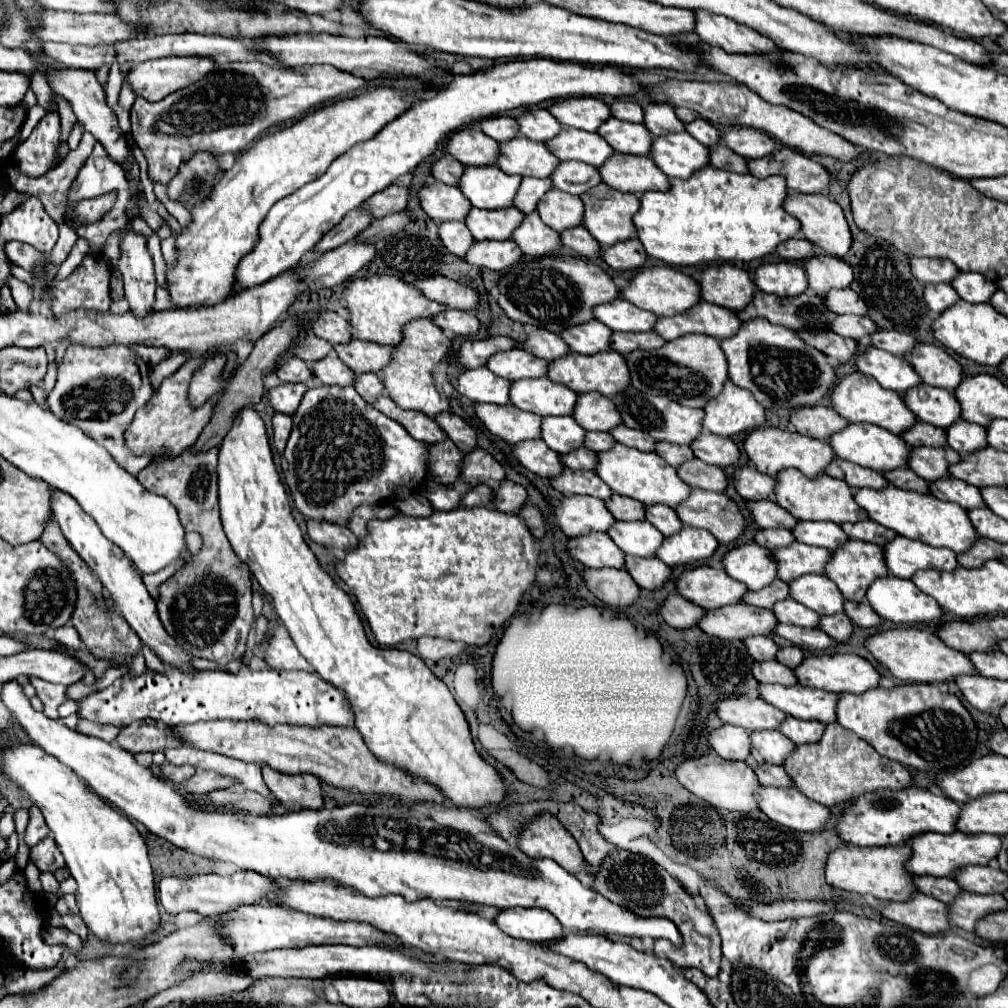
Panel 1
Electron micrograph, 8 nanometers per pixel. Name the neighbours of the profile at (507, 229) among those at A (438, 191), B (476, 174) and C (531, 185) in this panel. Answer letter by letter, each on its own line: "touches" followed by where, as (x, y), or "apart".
A: touches (468, 213)
B: touches (493, 209)
C: touches (520, 209)

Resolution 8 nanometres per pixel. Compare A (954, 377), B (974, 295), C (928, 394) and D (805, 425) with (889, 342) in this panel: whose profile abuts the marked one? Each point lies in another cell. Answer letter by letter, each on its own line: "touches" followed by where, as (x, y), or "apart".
A: touches (912, 351)
B: apart
C: apart
D: apart

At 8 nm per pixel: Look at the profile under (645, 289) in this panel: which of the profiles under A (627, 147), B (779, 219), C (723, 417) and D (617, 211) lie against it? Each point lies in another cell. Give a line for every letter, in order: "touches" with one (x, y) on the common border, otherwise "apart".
A: apart
B: touches (671, 265)
C: apart
D: apart

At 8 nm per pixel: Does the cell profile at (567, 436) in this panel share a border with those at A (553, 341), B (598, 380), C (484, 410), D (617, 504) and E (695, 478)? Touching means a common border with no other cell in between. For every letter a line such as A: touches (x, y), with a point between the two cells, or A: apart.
A: apart
B: apart
C: touches (540, 427)
D: apart
E: apart

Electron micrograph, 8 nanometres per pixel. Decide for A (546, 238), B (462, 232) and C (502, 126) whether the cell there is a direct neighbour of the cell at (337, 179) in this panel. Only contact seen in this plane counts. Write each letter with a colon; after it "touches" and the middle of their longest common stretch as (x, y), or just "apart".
A: apart
B: apart
C: touches (486, 118)

